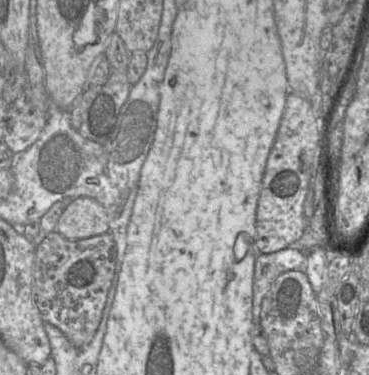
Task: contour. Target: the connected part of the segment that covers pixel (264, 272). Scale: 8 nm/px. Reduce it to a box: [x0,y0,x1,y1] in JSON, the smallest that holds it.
[252,247,306,315]

